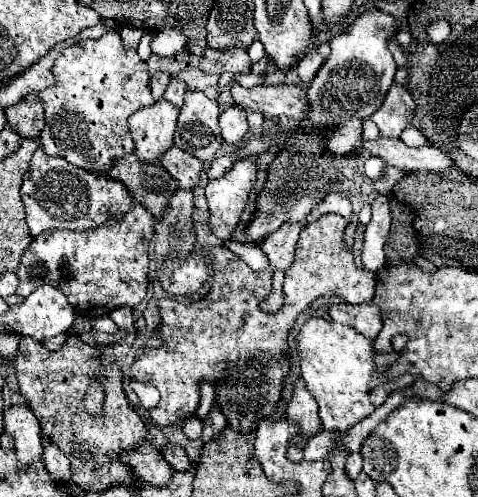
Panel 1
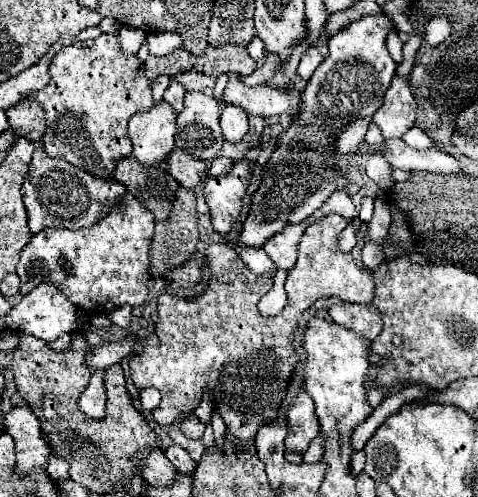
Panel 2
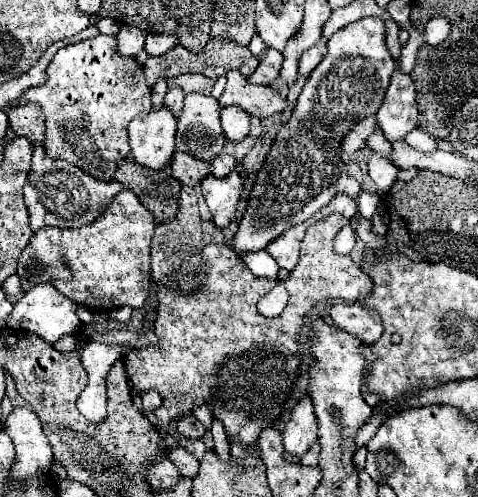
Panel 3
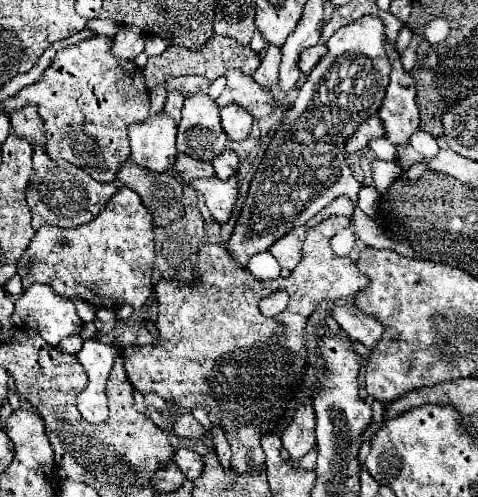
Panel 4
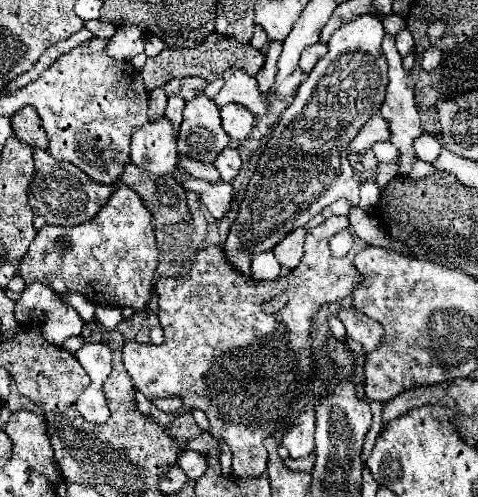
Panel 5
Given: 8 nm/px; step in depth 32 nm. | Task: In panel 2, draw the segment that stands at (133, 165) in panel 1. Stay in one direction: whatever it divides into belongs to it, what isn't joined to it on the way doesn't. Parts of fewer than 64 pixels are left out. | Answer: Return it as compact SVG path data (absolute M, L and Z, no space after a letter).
M126 156L116 162L112 178L122 182L128 192L154 214L156 220L168 218L168 212L172 210L172 196L176 196L180 184L164 166L146 166L136 158Z

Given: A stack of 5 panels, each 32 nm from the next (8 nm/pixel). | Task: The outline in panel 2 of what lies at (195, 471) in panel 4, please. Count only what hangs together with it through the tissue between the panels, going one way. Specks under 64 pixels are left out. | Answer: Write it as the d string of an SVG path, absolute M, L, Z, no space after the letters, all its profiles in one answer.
M172 444L172 446L168 446L166 450L164 450L164 456L174 464L174 468L178 470L178 472L182 472L182 474L188 474L188 472L194 472L194 468L196 468L196 462L190 458L190 454L182 448L182 446L178 446L178 444Z

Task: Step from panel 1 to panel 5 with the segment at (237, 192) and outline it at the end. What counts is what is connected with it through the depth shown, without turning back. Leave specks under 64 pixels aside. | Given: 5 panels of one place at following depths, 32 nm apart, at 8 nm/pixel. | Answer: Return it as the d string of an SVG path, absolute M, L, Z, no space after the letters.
M180 172L180 182L182 182L182 186L186 186L188 190L194 190L202 198L202 202L206 204L206 208L210 210L210 214L216 220L226 218L232 198L234 198L234 186L230 182L196 180L184 172Z

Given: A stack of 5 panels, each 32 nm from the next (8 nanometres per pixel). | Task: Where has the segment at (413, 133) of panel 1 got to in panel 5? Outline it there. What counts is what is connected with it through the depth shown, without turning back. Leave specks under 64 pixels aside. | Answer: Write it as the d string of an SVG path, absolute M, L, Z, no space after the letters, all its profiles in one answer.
M423 132L414 140L414 150L416 150L420 160L432 162L440 154L440 144L438 144L438 140L433 135Z

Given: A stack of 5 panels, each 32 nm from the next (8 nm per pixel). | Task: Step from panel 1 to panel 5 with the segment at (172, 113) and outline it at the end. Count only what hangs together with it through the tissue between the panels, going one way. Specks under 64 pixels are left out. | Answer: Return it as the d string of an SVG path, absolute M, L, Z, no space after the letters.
M166 116L132 130L130 160L152 176L164 176L176 170L176 134Z

